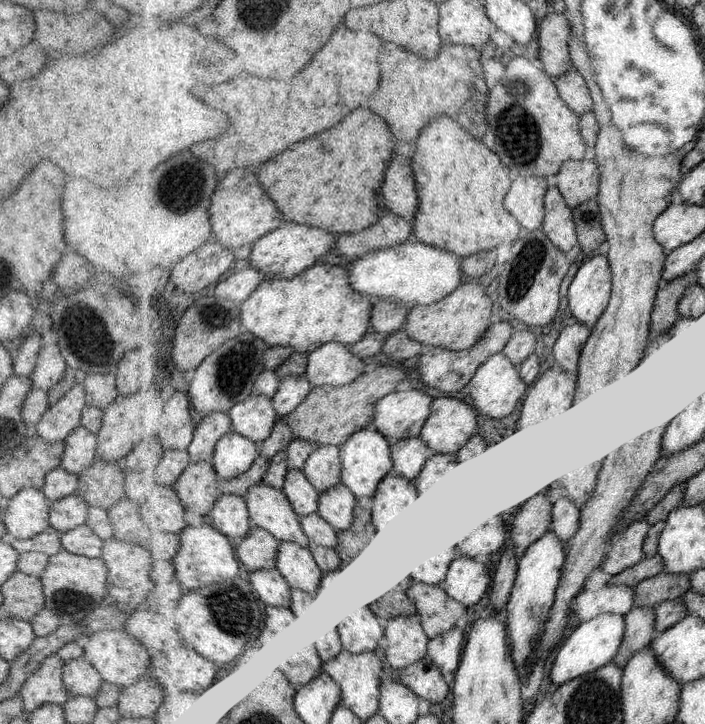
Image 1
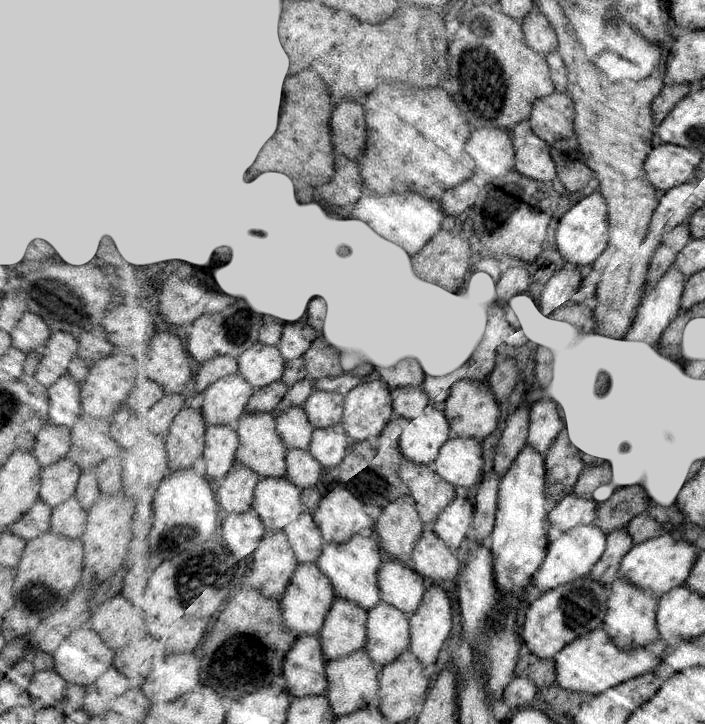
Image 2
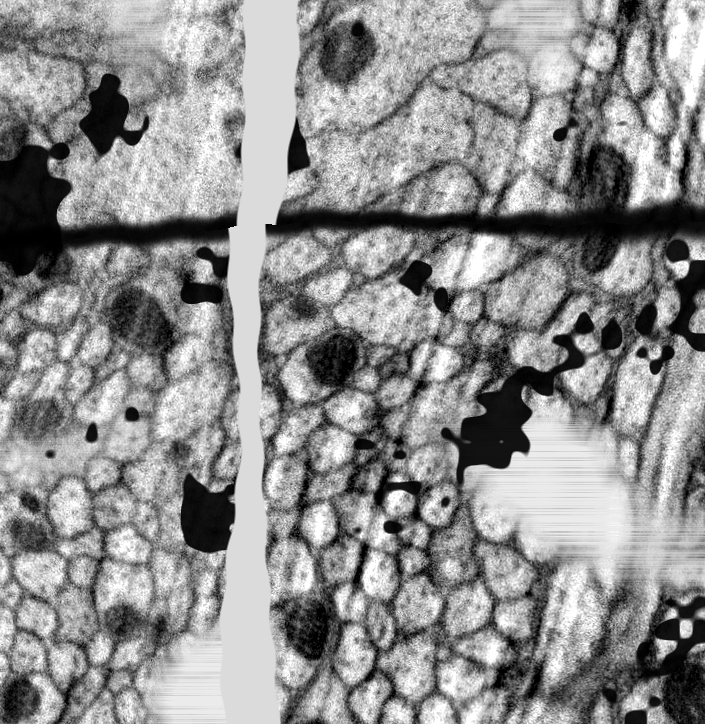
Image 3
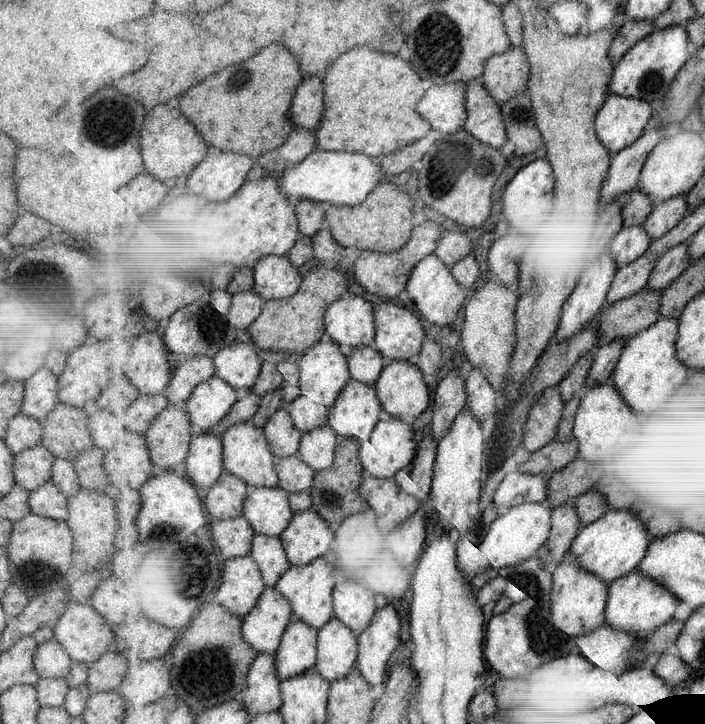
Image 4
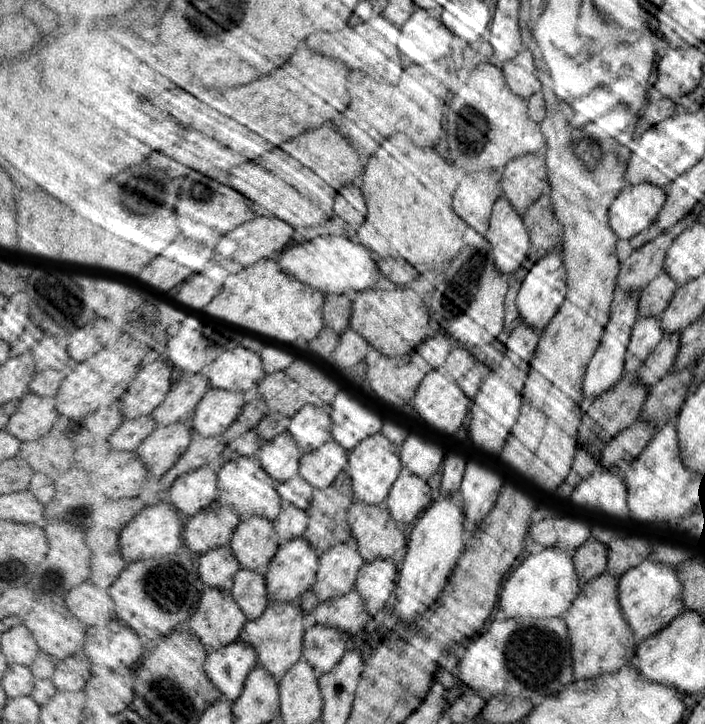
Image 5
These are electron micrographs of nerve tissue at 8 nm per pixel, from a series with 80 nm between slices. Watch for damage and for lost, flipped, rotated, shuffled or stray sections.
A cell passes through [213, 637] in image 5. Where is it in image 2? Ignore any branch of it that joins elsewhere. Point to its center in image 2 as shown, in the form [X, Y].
[275, 561]

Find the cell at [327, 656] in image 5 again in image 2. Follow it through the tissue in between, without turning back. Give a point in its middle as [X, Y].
[402, 586]

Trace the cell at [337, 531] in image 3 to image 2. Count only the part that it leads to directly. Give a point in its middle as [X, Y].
[221, 451]

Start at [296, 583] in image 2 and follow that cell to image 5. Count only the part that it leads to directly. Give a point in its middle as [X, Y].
[228, 668]

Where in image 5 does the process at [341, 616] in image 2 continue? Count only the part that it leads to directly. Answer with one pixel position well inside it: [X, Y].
[260, 703]

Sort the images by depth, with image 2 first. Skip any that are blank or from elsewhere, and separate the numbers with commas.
2, 4, 1, 3, 5

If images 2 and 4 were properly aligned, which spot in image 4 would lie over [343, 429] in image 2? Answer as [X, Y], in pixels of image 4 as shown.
[330, 426]

